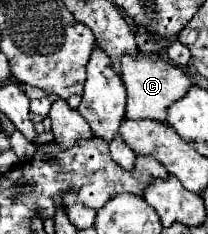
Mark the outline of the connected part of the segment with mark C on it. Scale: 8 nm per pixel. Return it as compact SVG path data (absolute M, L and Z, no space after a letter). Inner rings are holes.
M136 51L136 55L124 55L120 61L120 71L122 71L122 83L126 87L126 117L130 119L158 119L166 121L166 109L170 103L180 99L192 81L186 77L186 73L172 65L170 61L164 61L156 53L144 53Z

